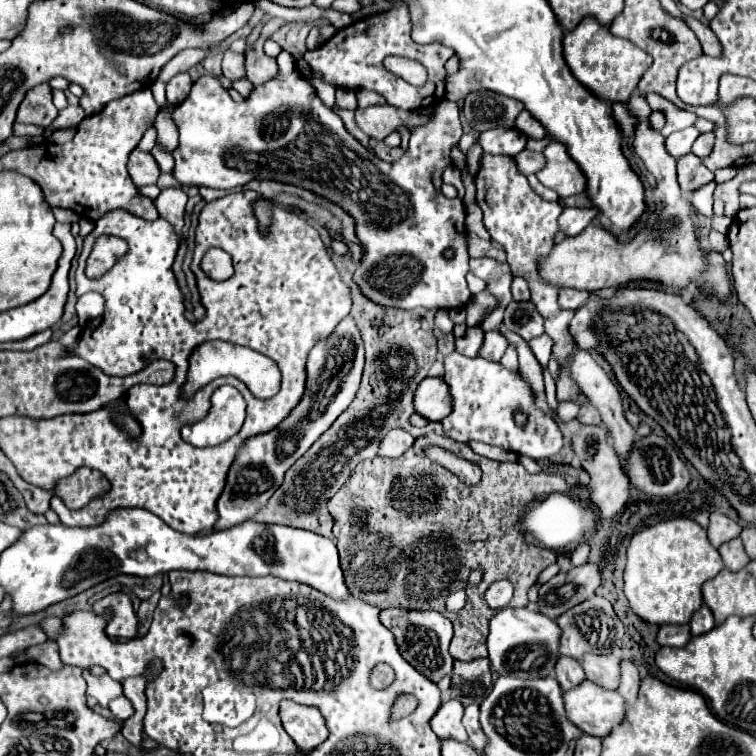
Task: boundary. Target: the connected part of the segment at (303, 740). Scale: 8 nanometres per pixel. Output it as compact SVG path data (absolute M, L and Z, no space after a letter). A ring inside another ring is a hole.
M282 701L280 719L284 731L304 753L316 749L328 737L328 729L316 707L306 707L294 701Z

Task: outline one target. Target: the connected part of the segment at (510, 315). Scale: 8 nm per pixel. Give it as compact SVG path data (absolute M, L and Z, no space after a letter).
M512 301L504 311L504 325L518 333L524 341L540 337L544 333L544 319L532 305L532 301Z

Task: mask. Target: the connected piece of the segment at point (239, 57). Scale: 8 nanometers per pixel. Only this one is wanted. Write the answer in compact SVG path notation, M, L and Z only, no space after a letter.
M224 51L224 59L222 59L222 73L226 79L236 81L240 77L244 77L244 55L242 53L234 53L234 51Z

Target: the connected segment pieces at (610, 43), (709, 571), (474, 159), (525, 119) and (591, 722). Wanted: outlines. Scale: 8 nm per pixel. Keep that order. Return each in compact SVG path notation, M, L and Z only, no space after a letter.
M582 21L572 33L568 33L564 37L564 59L572 71L572 75L598 99L602 101L612 101L612 103L628 103L630 95L634 93L640 77L644 75L644 71L652 65L652 57L648 53L644 53L640 47L632 45L628 39L620 39L610 35L610 31L606 27L600 27L596 21Z
M674 517L632 537L624 571L624 593L640 619L654 625L682 625L702 605L702 583L716 577L722 569L724 561L708 541L706 529L688 517Z
M474 143L474 147L468 151L468 163L470 163L470 173L476 175L480 169L480 159L482 159L482 147Z
M524 109L522 113L520 113L520 117L516 119L516 129L520 129L522 133L526 133L528 137L532 137L532 139L542 139L542 137L546 137L546 129Z
M582 681L578 687L564 693L568 719L584 733L606 737L612 727L620 725L626 713L626 703L618 691L606 691L592 681Z

